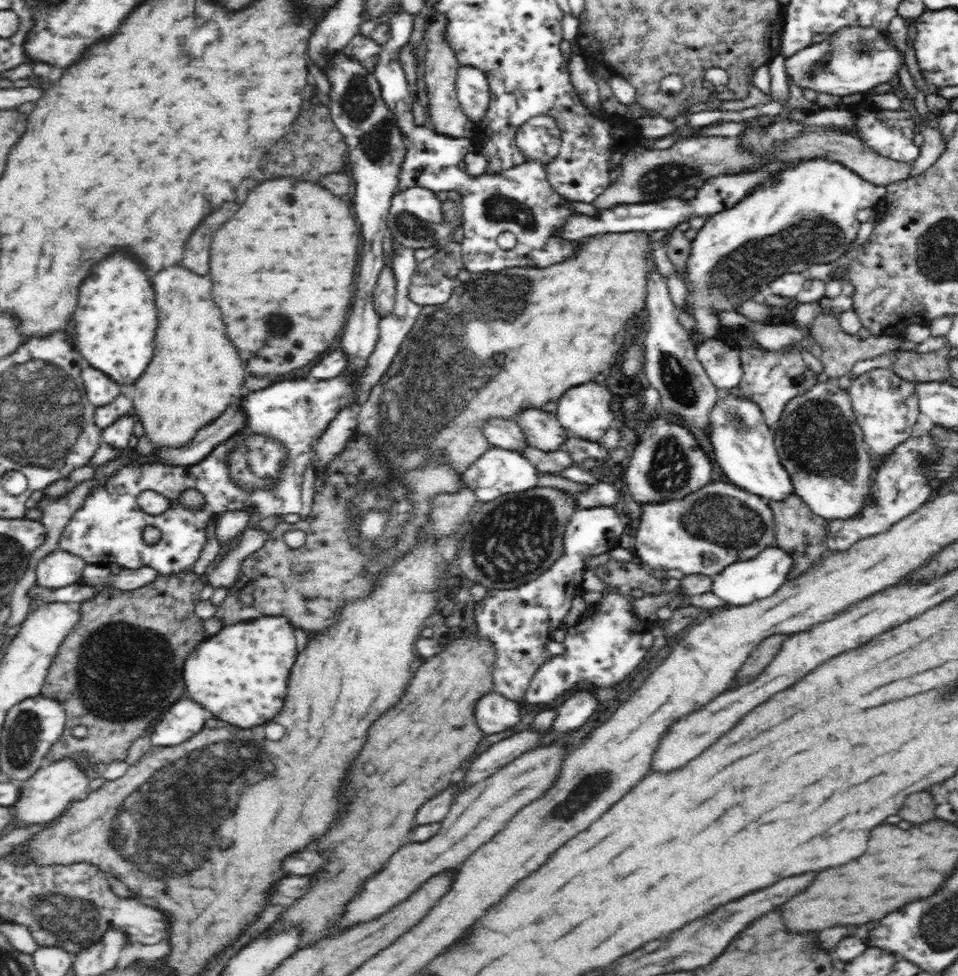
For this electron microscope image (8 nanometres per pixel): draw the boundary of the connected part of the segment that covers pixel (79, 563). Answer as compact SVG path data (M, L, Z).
M58 548L37 562L35 568L37 584L46 588L59 589L76 583L86 565L84 559Z

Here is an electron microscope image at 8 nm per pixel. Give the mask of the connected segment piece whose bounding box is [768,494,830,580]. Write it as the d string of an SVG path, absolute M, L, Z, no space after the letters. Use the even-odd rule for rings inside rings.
M796 494L782 501L769 500L768 504L771 504L772 514L776 517L776 547L792 557L793 563L787 578L790 580L798 578L804 570L808 570L826 554L824 540L826 540L830 523L828 519L814 514Z

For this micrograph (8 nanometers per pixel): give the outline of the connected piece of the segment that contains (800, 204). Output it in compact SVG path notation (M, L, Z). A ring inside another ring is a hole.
M810 157L801 158L799 161L785 162L784 165L775 167L773 171L767 173L767 177L758 182L756 186L748 193L746 193L741 199L730 206L729 208L722 209L721 212L714 213L713 216L707 218L706 223L702 228L698 229L698 233L694 240L691 240L691 252L686 262L687 278L684 279L686 287L688 288L687 301L690 308L684 307L683 310L688 314L691 314L696 320L696 326L694 328L695 334L702 338L702 340L712 339L716 334L716 329L719 327L720 321L716 314L719 311L736 311L738 304L743 303L746 300L754 300L753 296L756 293L767 293L767 287L770 282L776 280L777 277L787 274L787 272L806 273L808 268L812 264L826 264L829 262L837 262L842 255L850 252L848 248L854 241L856 234L860 228L861 223L856 218L856 214L859 210L866 208L875 208L879 200L886 196L886 187L875 186L866 180L863 180L858 174L855 174L851 169L848 169L846 165L839 164L838 161L831 161L826 157Z

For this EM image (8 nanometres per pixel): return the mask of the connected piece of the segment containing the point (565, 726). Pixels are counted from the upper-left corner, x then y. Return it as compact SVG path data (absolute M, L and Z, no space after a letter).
M587 691L572 694L556 708L556 718L550 729L553 732L567 732L580 728L594 714L598 704L596 697L595 693Z

